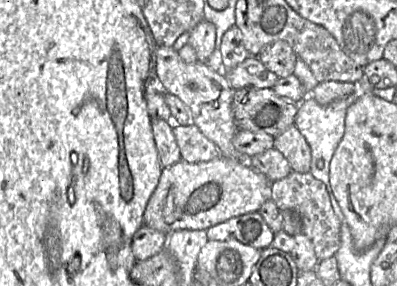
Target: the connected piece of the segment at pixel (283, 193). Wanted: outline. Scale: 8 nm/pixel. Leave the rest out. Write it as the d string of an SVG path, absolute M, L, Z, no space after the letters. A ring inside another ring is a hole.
M291 171L285 178L272 182L271 200L280 211L289 209L300 215L302 234L311 240L319 262L335 256L340 247L341 222L333 211L328 191L322 181L314 178L310 172Z

